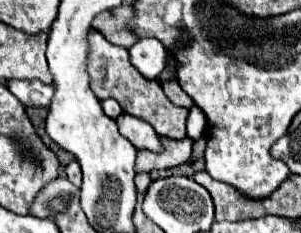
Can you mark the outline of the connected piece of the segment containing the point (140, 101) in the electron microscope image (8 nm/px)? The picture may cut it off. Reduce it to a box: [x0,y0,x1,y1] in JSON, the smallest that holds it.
[86,29,188,139]

